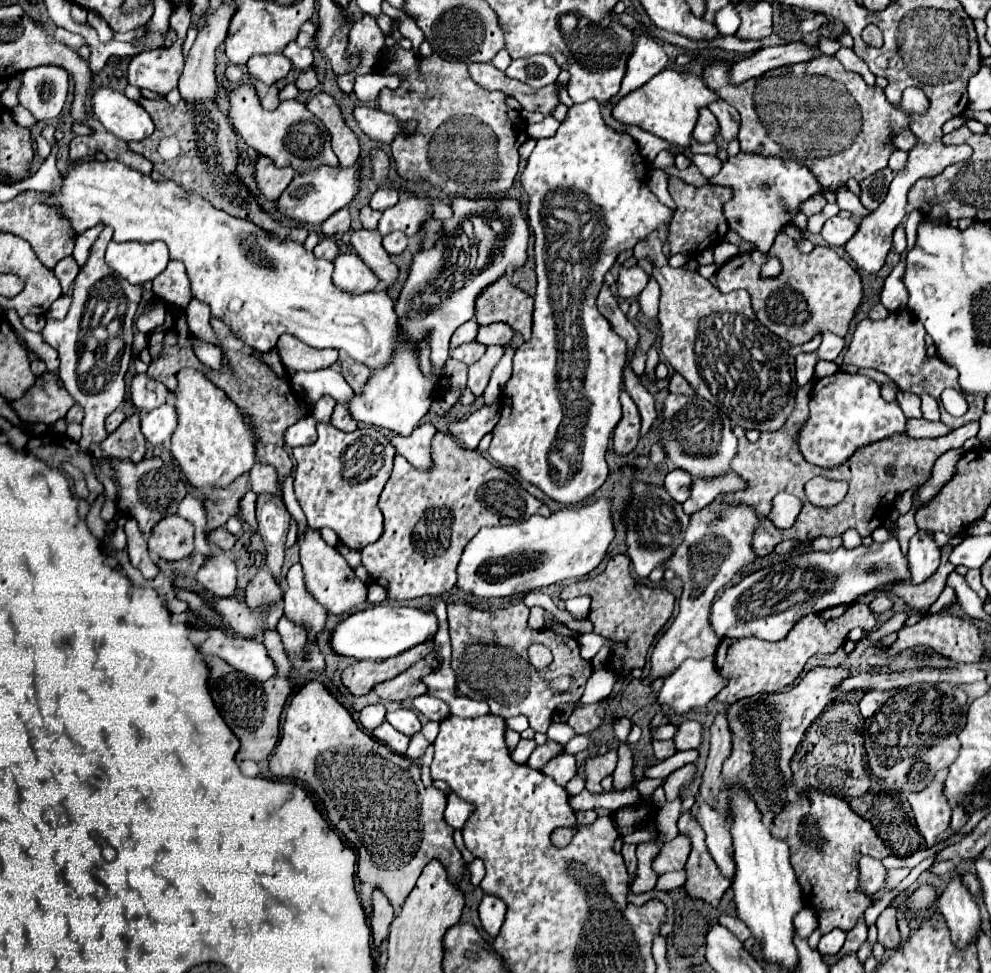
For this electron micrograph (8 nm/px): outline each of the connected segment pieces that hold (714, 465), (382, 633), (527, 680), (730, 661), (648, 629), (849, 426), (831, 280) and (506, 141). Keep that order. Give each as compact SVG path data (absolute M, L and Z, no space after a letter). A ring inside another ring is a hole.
M668 394L662 416L664 418L658 426L658 442L674 466L686 470L694 478L714 478L732 472L730 462L738 452L738 440L724 412L708 404L708 400L700 400L698 396Z
M378 604L374 608L356 612L348 616L332 634L332 650L342 656L352 656L358 660L386 660L390 656L398 656L404 650L410 650L438 632L438 616L434 612L424 612L412 606L394 606L394 604Z
M448 604L450 640L452 640L452 666L458 676L458 692L472 696L474 700L486 700L490 712L502 718L524 714L530 720L534 732L546 734L552 724L552 716L560 704L580 700L584 684L590 678L592 664L580 656L580 646L574 636L558 636L552 630L532 630L526 624L526 604L510 604L494 612L482 612L468 604ZM532 644L544 644L552 650L552 664L544 670L536 670L528 662L528 648ZM572 674L574 682L566 694L556 694L548 688L546 680Z
M854 602L822 610L818 614L808 614L800 618L790 634L778 642L764 642L760 638L724 638L716 651L716 666L726 678L726 686L716 694L716 700L732 704L744 696L784 690L798 678L810 656L834 652L836 646L846 642L848 632L856 626L862 630L872 630L876 626L876 618L866 602Z
M618 554L610 560L606 570L592 578L592 580L580 580L564 588L562 600L574 598L580 594L592 596L592 624L594 632L600 636L606 636L614 642L626 642L626 648L620 648L616 654L610 656L610 668L620 676L616 688L610 696L616 696L620 690L620 684L624 676L630 674L632 668L642 668L646 662L646 652L654 640L654 636L662 630L662 626L668 622L674 610L674 596L666 588L650 588L644 584L636 584L630 576L630 559L625 554Z
M836 372L820 378L810 396L810 418L800 432L802 456L822 468L842 464L864 444L904 432L906 416L896 402L886 402L880 396L880 386L862 374Z
M786 234L776 236L770 254L776 256L782 264L782 272L778 276L762 276L764 260L768 260L766 254L742 252L716 272L720 292L740 288L748 290L758 320L770 332L788 340L792 346L800 346L812 340L816 334L824 332L832 332L844 338L864 296L860 274L828 246L816 246L810 254L798 252L796 244Z
M400 44L392 46L394 58L388 58L386 54L378 60L374 66L374 72L378 74L394 74L394 70L408 70L400 72L402 84L396 90L384 88L378 94L378 108L382 112L388 112L398 118L398 122L404 126L408 120L418 120L418 126L412 134L396 134L392 142L392 156L396 160L398 174L402 178L414 180L426 180L446 196L464 196L464 198L494 198L504 196L514 182L514 176L518 172L520 154L518 148L524 140L528 140L526 124L522 122L520 112L508 108L506 112L506 94L504 92L490 92L480 88L468 74L468 66L464 62L448 62L438 54L432 54L430 58L420 58L412 50L400 48Z

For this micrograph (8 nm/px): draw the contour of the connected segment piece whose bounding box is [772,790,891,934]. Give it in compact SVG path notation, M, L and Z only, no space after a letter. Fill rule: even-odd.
M810 790L800 804L786 804L784 812L774 818L772 836L790 846L790 862L802 884L806 906L818 916L820 934L834 928L852 930L864 910L872 906L872 898L860 888L860 856L870 854L882 860L891 854L872 824L854 814L846 800Z

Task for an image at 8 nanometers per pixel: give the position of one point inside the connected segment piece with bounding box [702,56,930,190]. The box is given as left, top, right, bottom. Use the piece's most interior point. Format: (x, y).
(853, 125)

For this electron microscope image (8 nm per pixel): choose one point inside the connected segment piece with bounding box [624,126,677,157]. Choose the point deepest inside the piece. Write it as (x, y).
(649, 145)

